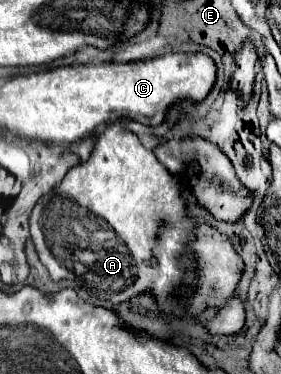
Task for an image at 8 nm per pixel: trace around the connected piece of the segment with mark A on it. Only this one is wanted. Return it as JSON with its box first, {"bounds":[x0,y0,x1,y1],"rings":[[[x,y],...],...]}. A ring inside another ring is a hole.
{"bounds":[31,123,245,335],"rings":[[[113,123],[113,125],[109,125],[103,133],[99,133],[97,139],[95,139],[95,149],[93,149],[91,157],[89,157],[85,163],[79,163],[77,167],[69,169],[67,175],[65,175],[65,179],[61,181],[61,185],[59,185],[57,189],[53,189],[45,199],[41,199],[41,203],[37,203],[37,207],[35,207],[33,213],[31,213],[31,239],[33,239],[33,243],[35,243],[35,249],[37,249],[37,255],[39,255],[41,263],[47,267],[49,275],[51,275],[55,281],[61,281],[61,279],[71,279],[71,281],[73,281],[73,279],[83,279],[87,285],[95,285],[95,289],[99,289],[101,297],[103,297],[103,299],[109,299],[111,303],[125,303],[125,301],[129,301],[129,299],[133,299],[133,297],[137,297],[137,295],[141,295],[141,293],[149,293],[149,295],[155,297],[155,303],[157,303],[157,307],[159,307],[163,313],[175,315],[175,317],[191,317],[191,319],[195,319],[195,317],[199,317],[207,307],[215,307],[215,315],[213,315],[209,321],[205,321],[205,327],[207,327],[209,335],[235,335],[235,333],[239,333],[241,327],[245,325],[245,305],[243,305],[243,301],[237,297],[237,283],[239,283],[241,273],[243,273],[243,259],[241,259],[239,253],[235,251],[231,239],[229,239],[227,235],[223,235],[221,231],[217,231],[215,227],[207,225],[203,219],[199,219],[199,217],[189,217],[189,215],[187,215],[187,203],[185,203],[185,199],[181,197],[179,179],[177,179],[175,175],[171,175],[169,171],[165,171],[165,167],[159,163],[159,159],[155,157],[155,153],[149,151],[149,149],[145,149],[145,147],[139,143],[139,139],[137,139],[133,133],[125,131],[119,123]],[[185,251],[193,253],[195,259],[199,261],[199,269],[197,269],[195,275],[187,275],[185,269],[181,267],[181,255],[183,255]],[[155,257],[157,257],[157,265],[153,267],[151,261],[153,261]],[[185,285],[191,285],[191,287],[193,287],[193,295],[189,297],[189,309],[181,309],[181,305],[179,305],[179,299],[183,297],[181,287],[185,287]]]}

